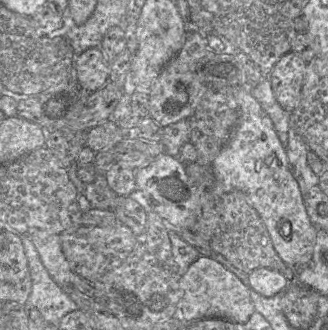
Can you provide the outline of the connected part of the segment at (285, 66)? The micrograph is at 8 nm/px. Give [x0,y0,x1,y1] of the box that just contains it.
[269,51,307,112]

